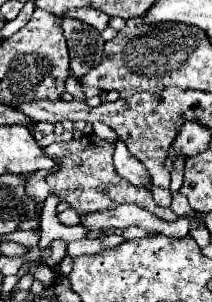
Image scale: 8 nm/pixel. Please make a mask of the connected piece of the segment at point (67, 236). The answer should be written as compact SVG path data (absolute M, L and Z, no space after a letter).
M49 194L44 202L40 222L42 231L38 244L40 249L47 248L56 239L62 239L70 243L86 237L87 231L83 226L66 226L58 220L55 208L59 202L59 197L54 194Z

